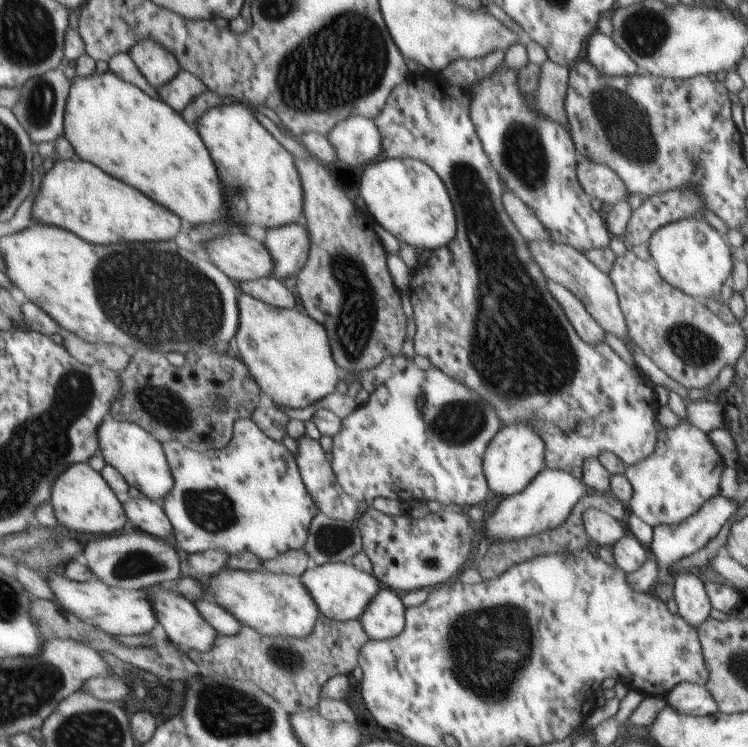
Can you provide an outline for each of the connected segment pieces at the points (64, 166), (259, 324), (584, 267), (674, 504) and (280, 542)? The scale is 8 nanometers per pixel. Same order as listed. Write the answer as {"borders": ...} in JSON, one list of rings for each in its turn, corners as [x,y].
{"borders":[[[[77,156],[60,159],[43,176],[41,184],[43,188],[40,187],[39,194],[36,194],[39,202],[32,205],[31,222],[47,222],[69,229],[89,242],[159,242],[173,239],[179,230],[180,217],[173,211],[149,200],[123,182],[117,182],[113,176],[97,168],[97,165]]],[[[241,293],[240,326],[234,336],[237,344],[238,358],[256,382],[261,395],[269,397],[278,408],[303,408],[311,402],[317,402],[330,395],[337,384],[337,366],[333,362],[328,334],[324,326],[313,320],[307,313],[299,312],[295,307],[277,308],[264,301]]],[[[547,239],[528,241],[528,251],[545,278],[570,289],[585,304],[587,311],[605,332],[621,339],[625,346],[627,341],[631,341],[626,331],[624,318],[611,279],[589,262],[583,253],[569,245],[551,243]]],[[[680,423],[670,429],[661,429],[652,454],[624,467],[623,475],[632,488],[627,506],[652,528],[679,524],[699,510],[708,498],[718,494],[724,466],[707,435],[698,428]]],[[[250,418],[234,421],[229,442],[220,449],[197,452],[179,442],[164,443],[164,456],[169,456],[168,468],[173,468],[172,480],[177,480],[177,484],[172,484],[173,492],[162,496],[160,506],[171,522],[175,548],[196,553],[217,547],[225,549],[229,556],[240,550],[249,551],[263,562],[304,546],[310,520],[319,509],[313,504],[302,480],[299,480],[292,454],[281,443],[265,436]]]]}

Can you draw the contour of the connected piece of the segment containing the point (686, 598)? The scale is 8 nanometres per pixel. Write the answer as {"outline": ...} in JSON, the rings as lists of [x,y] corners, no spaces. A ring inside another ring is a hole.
{"outline":[[[687,570],[679,572],[673,580],[673,596],[682,616],[690,626],[698,629],[699,624],[709,617],[709,596],[703,590],[703,582]]]}

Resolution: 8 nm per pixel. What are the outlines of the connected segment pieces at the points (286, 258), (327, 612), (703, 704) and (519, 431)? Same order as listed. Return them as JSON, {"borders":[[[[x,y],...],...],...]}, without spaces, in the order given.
{"borders":[[[[303,221],[275,227],[266,231],[263,244],[274,264],[271,276],[283,282],[304,265],[309,250],[308,232]]],[[[323,563],[307,567],[300,575],[296,574],[300,583],[308,590],[308,595],[315,601],[316,607],[321,612],[321,618],[327,617],[332,621],[350,621],[357,619],[367,607],[369,600],[380,590],[381,584],[372,574],[361,572],[349,563]]],[[[692,682],[675,685],[663,698],[667,707],[682,715],[702,717],[718,710],[708,689]]],[[[515,422],[500,429],[497,440],[489,444],[489,452],[484,452],[483,473],[490,492],[503,498],[519,494],[544,470],[544,442],[525,423]]]]}

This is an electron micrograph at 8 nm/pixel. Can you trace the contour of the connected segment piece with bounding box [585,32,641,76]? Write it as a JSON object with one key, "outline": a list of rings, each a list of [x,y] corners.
{"outline":[[[593,32],[585,45],[585,58],[605,75],[632,75],[641,70],[621,50],[610,36]]]}

